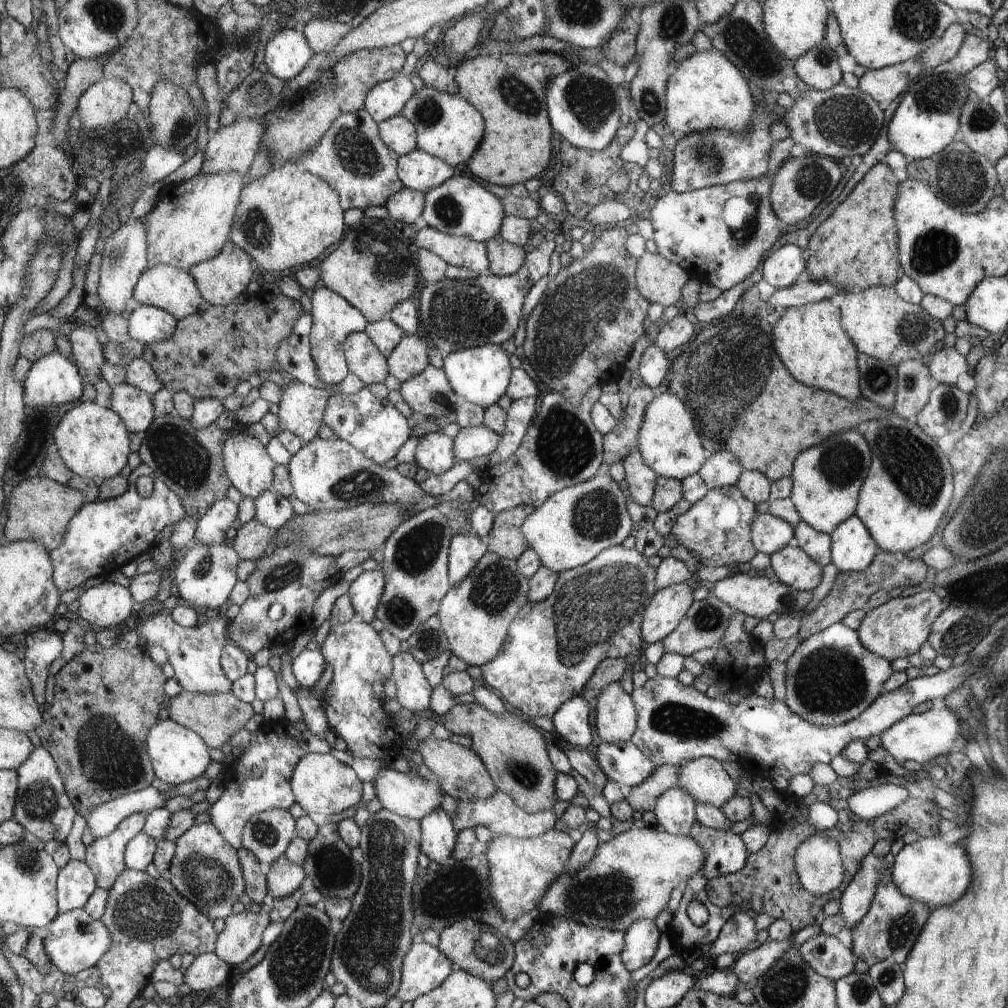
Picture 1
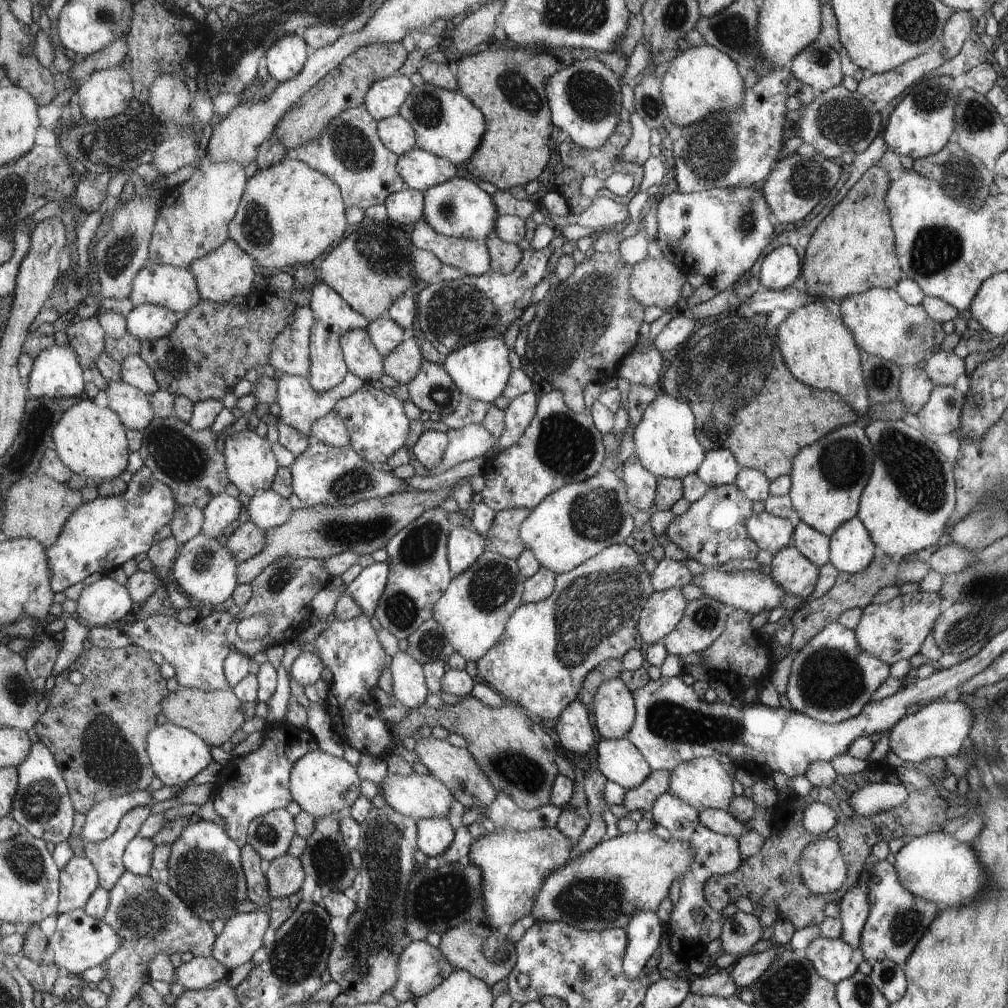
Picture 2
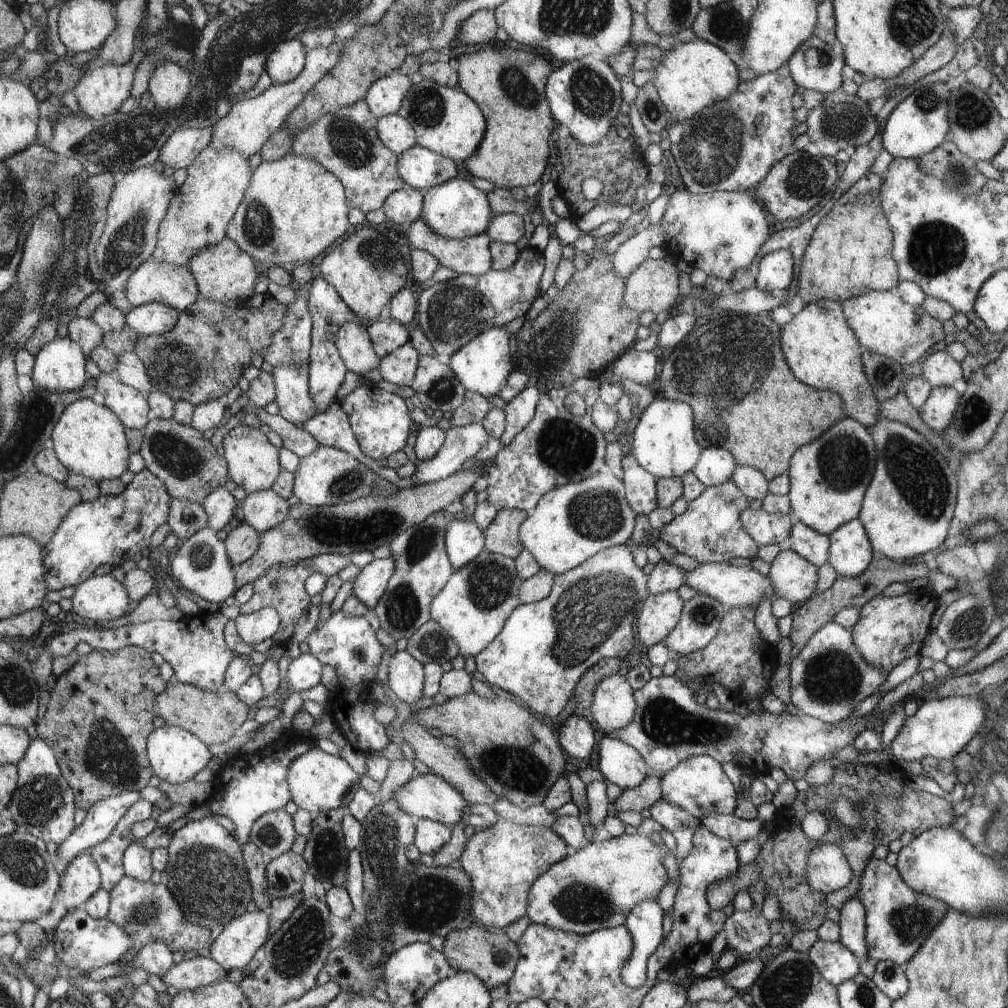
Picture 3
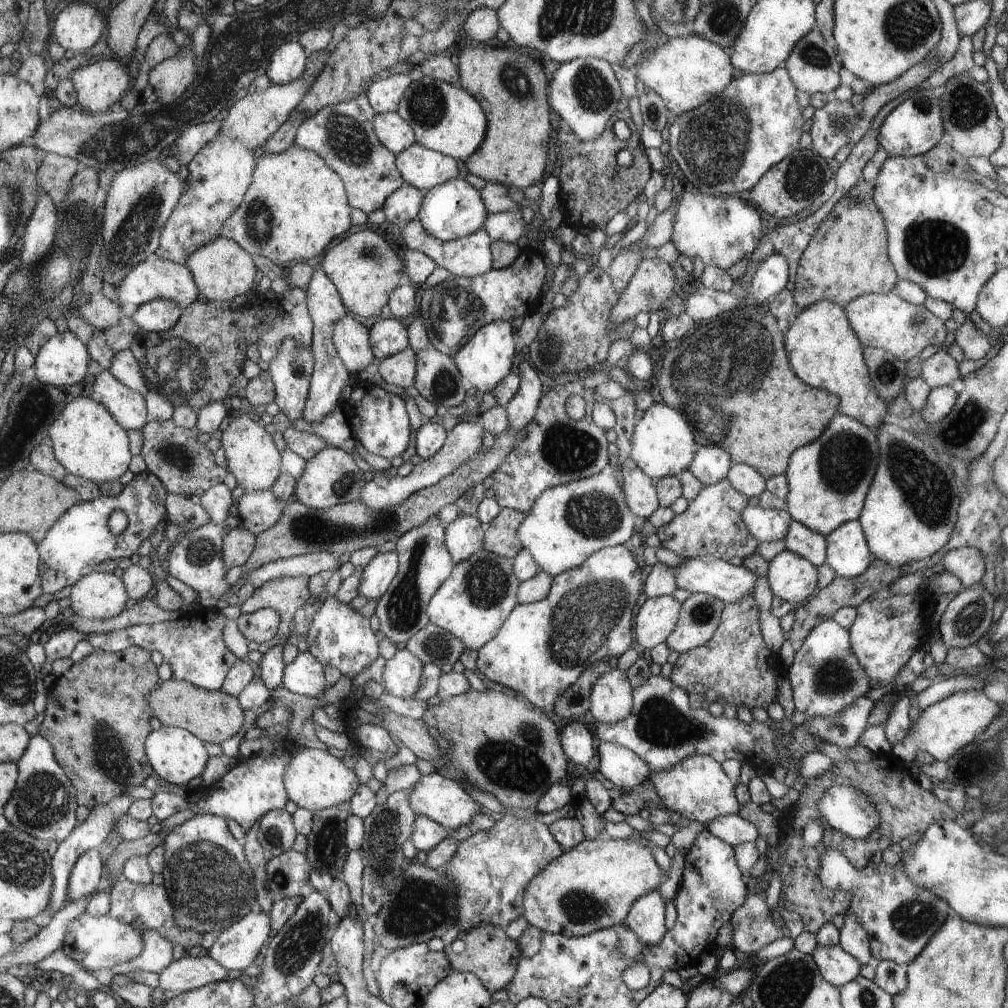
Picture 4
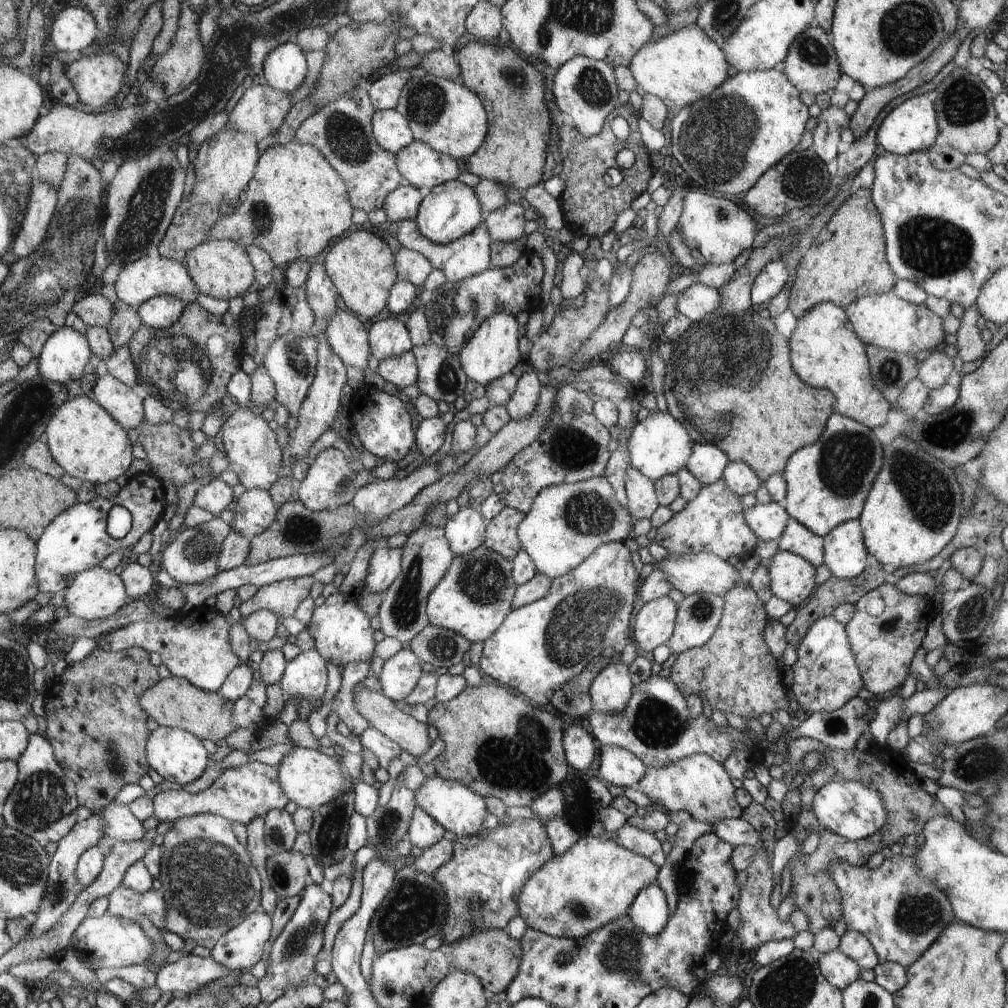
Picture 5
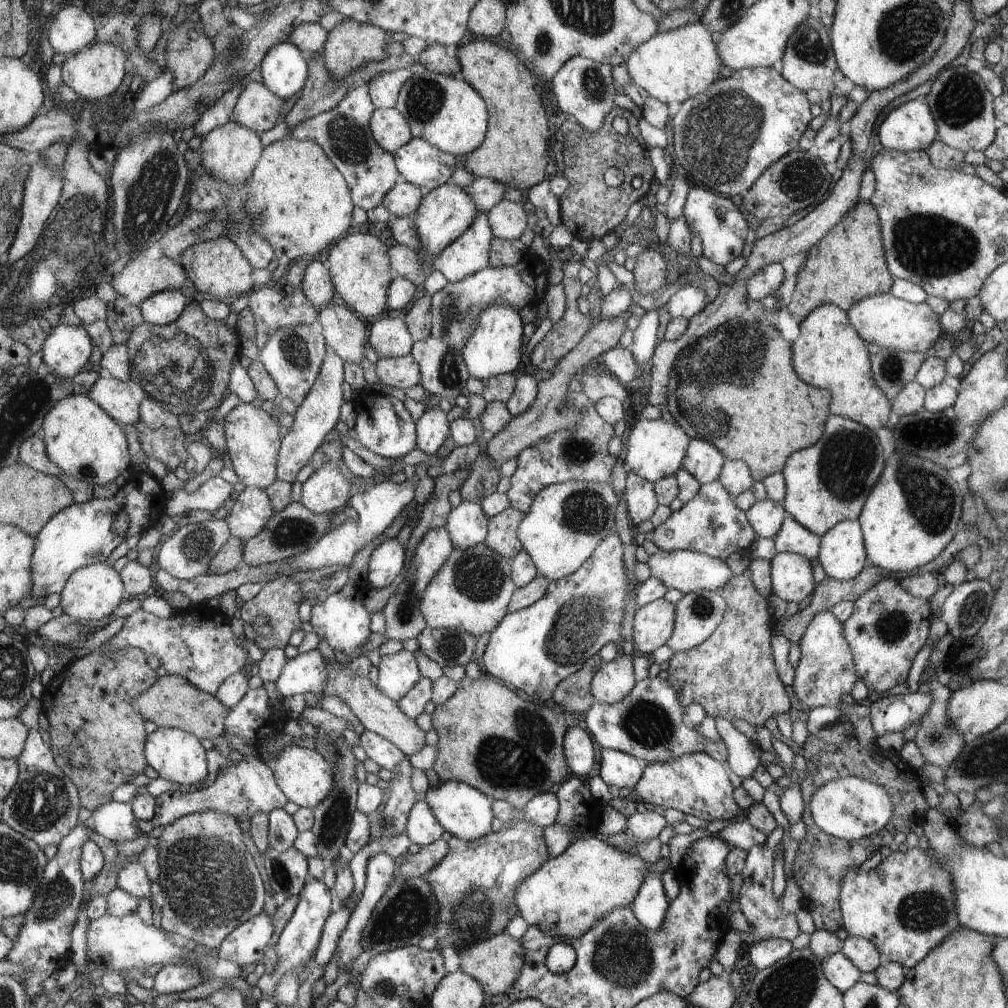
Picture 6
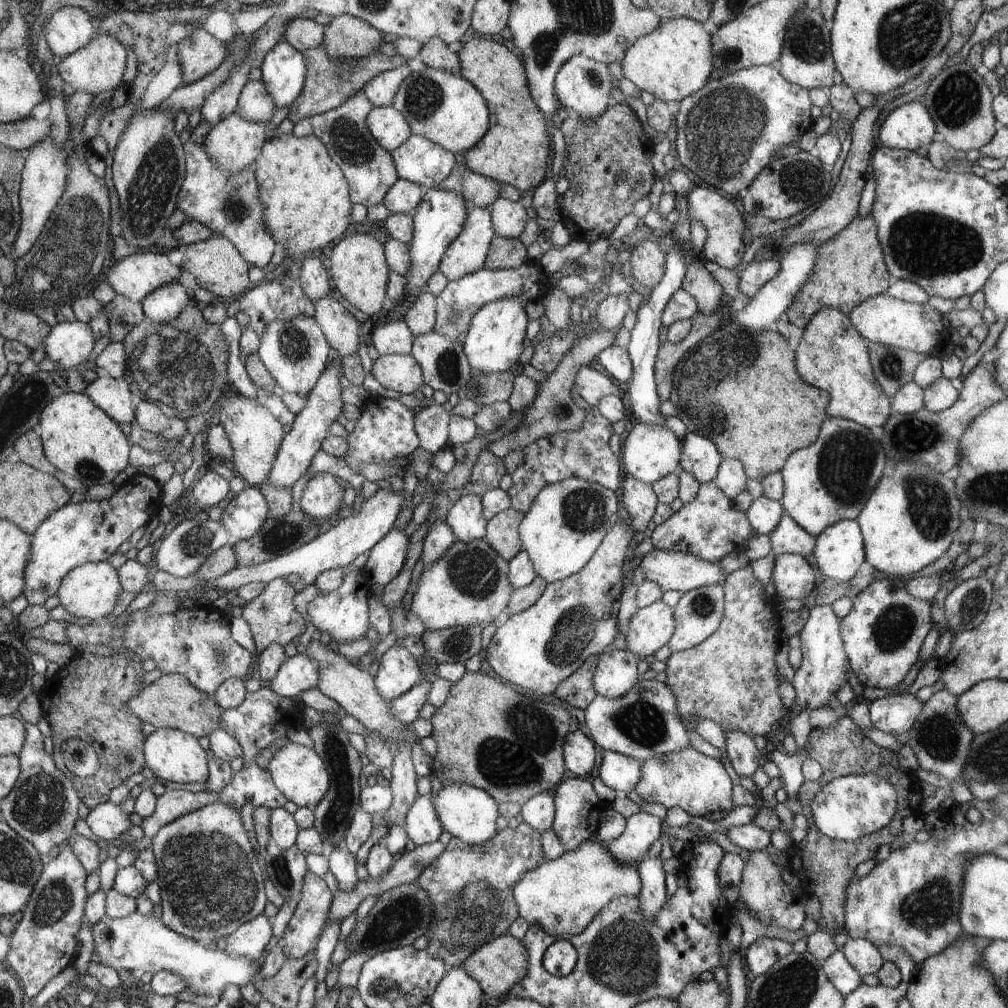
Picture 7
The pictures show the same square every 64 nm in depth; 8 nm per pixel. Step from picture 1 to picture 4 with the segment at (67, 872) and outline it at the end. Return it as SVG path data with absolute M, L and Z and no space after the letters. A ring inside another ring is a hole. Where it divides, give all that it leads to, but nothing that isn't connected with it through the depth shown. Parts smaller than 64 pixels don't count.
M90 849L84 855L80 855L70 876L69 900L64 903L70 904L85 899L98 891L103 881L104 866L105 861L96 849Z

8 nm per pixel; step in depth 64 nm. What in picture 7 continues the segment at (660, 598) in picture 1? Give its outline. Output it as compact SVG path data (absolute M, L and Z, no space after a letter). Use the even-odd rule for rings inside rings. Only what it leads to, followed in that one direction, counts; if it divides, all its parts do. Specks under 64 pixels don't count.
M658 600L632 616L625 636L626 649L639 658L650 656L669 643L676 628L673 607Z

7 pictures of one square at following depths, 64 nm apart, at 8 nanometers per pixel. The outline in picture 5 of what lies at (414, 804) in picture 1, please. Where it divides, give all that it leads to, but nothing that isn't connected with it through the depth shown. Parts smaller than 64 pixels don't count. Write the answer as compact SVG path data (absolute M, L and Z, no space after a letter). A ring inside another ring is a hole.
M438 775L427 777L424 786L415 792L414 796L417 800L416 808L425 810L428 816L432 816L438 824L450 832L454 832L458 837L477 834L483 828L482 824L489 813L488 801L481 793L474 792L461 781L446 779Z

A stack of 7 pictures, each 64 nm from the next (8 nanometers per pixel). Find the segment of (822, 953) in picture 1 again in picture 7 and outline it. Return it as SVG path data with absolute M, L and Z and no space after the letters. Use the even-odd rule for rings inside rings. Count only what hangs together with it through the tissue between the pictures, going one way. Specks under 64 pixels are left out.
M840 950L834 952L822 961L826 978L834 985L834 988L846 996L856 990L862 983L861 973L858 972L849 959Z

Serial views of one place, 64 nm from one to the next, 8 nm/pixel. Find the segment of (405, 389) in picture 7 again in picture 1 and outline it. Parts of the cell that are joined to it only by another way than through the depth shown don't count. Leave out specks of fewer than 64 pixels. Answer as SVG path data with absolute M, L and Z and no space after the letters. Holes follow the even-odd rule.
M418 335L405 336L389 358L390 374L400 382L413 379L430 365L428 344Z

